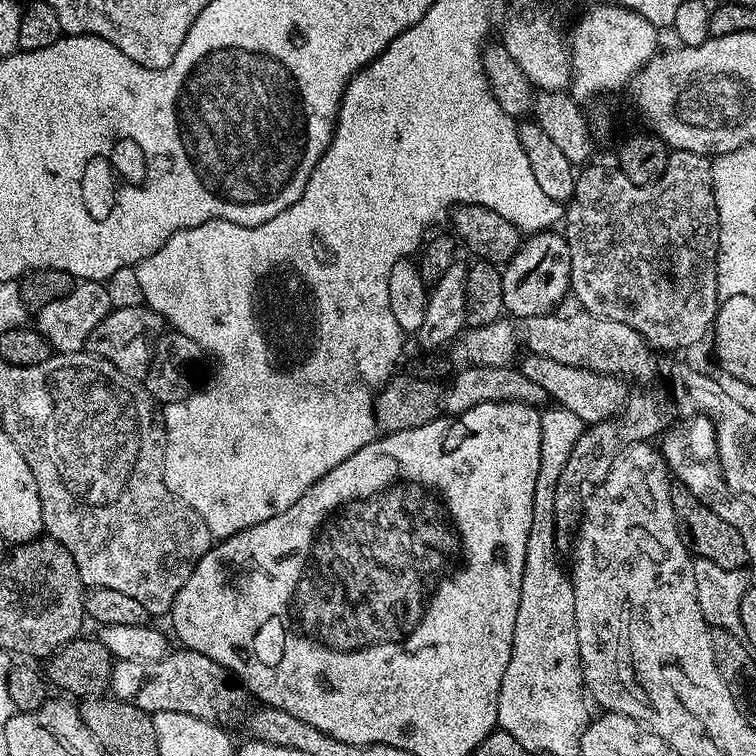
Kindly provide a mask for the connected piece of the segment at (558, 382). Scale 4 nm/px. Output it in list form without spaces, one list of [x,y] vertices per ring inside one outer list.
[[[529,355],[527,359],[528,361],[522,364],[526,378],[542,386],[548,394],[549,401],[570,410],[570,414],[578,414],[578,418],[582,418],[585,425],[613,419],[626,403],[623,379],[606,376],[602,372],[592,372],[588,368],[566,366],[562,362],[554,362],[545,356]]]

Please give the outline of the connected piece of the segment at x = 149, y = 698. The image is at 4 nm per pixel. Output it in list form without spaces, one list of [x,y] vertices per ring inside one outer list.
[[[191,650],[179,651],[169,651],[168,655],[154,662],[116,660],[112,666],[111,695],[118,700],[129,700],[149,714],[194,714],[211,724],[228,726],[244,708],[245,689],[234,683],[227,668],[208,656]]]

